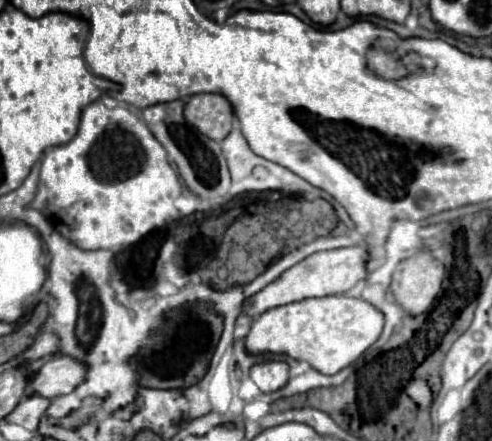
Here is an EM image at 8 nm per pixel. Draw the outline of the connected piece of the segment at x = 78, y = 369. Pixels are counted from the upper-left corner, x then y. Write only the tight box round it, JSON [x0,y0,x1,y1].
[29,356,87,398]

